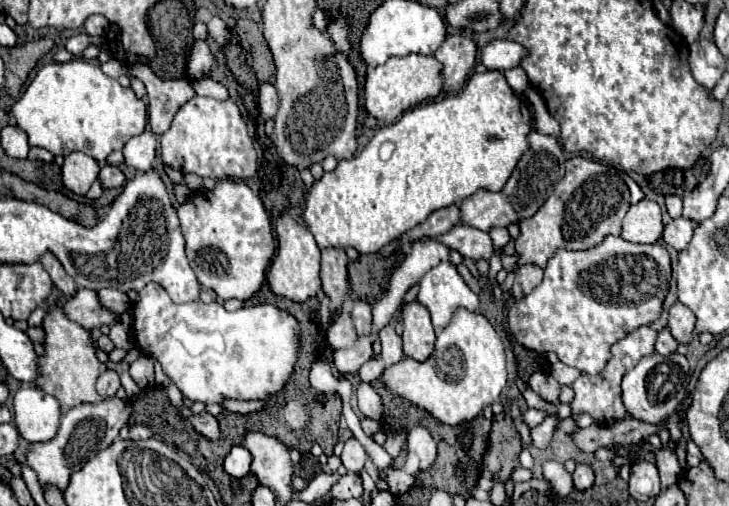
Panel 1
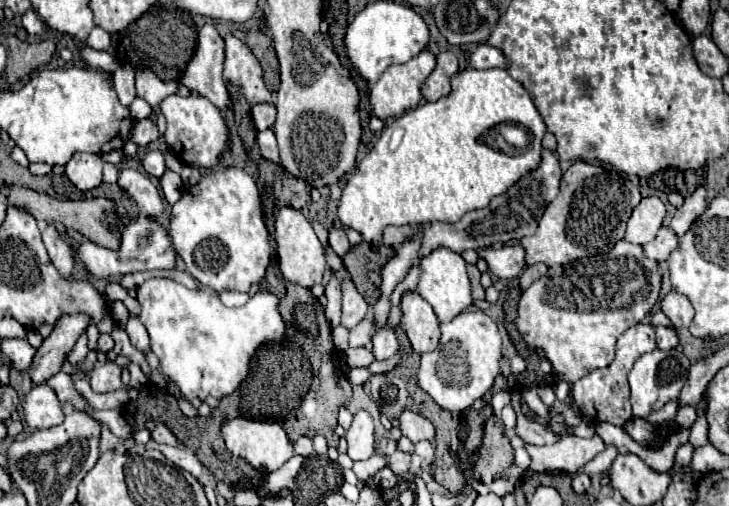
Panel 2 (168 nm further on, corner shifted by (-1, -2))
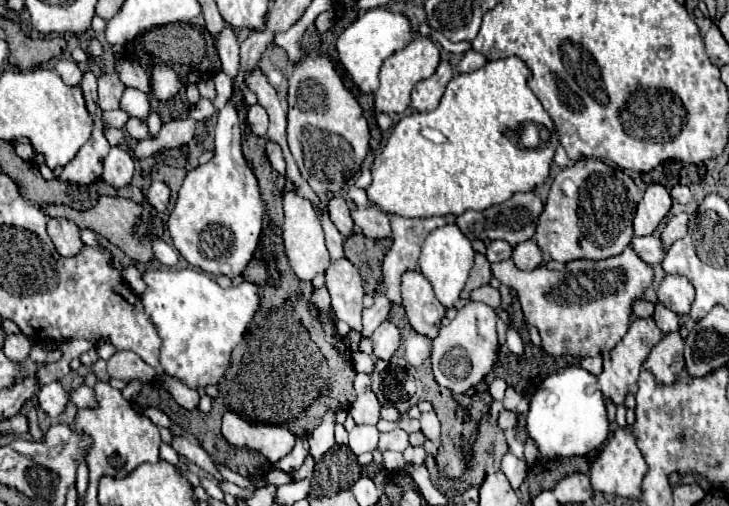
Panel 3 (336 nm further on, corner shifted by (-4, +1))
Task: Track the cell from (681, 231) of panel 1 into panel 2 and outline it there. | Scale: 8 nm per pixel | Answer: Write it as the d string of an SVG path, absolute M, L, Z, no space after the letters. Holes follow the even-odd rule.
M662 227L658 231L658 235L654 237L654 241L644 245L644 255L654 261L666 261L668 255L672 253L672 249L676 249L676 245L678 245L676 233L672 233L672 229L668 229L668 227Z

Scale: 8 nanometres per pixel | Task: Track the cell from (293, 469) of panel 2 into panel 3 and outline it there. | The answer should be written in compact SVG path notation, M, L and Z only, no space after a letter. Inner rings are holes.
M327 412L323 422L309 436L309 454L315 458L315 462L321 460L321 456L335 446L333 426L335 426L335 412Z

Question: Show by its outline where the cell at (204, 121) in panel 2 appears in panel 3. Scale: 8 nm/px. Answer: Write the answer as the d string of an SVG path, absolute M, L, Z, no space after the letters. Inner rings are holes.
M123 60L119 66L119 76L125 86L133 86L133 88L145 92L147 96L151 96L151 82L147 78L147 72L137 62Z

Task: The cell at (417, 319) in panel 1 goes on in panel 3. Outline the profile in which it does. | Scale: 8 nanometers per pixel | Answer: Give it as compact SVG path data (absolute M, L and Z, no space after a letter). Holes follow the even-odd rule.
M419 270L405 272L401 282L401 294L403 294L403 308L407 312L411 328L417 334L433 340L439 334L445 308L435 298L431 284Z

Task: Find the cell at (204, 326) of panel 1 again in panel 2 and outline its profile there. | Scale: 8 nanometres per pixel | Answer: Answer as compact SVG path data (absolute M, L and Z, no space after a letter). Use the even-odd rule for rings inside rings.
M148 279L138 287L138 303L142 305L140 321L150 335L150 347L160 359L162 375L178 385L186 399L206 399L208 395L220 399L238 389L240 381L248 375L252 353L264 341L276 341L276 337L284 337L284 321L276 309L278 297L272 293L258 291L258 295L250 297L242 307L226 307L216 293L208 289L186 289L184 285L172 279Z

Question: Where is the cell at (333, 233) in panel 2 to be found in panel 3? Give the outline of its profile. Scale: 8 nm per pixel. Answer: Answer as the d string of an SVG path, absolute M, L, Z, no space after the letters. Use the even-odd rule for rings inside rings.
M341 196L331 198L327 210L329 210L329 218L335 224L335 228L347 238L353 232L353 220L351 220L351 214L349 214L349 208L347 208L345 200Z

